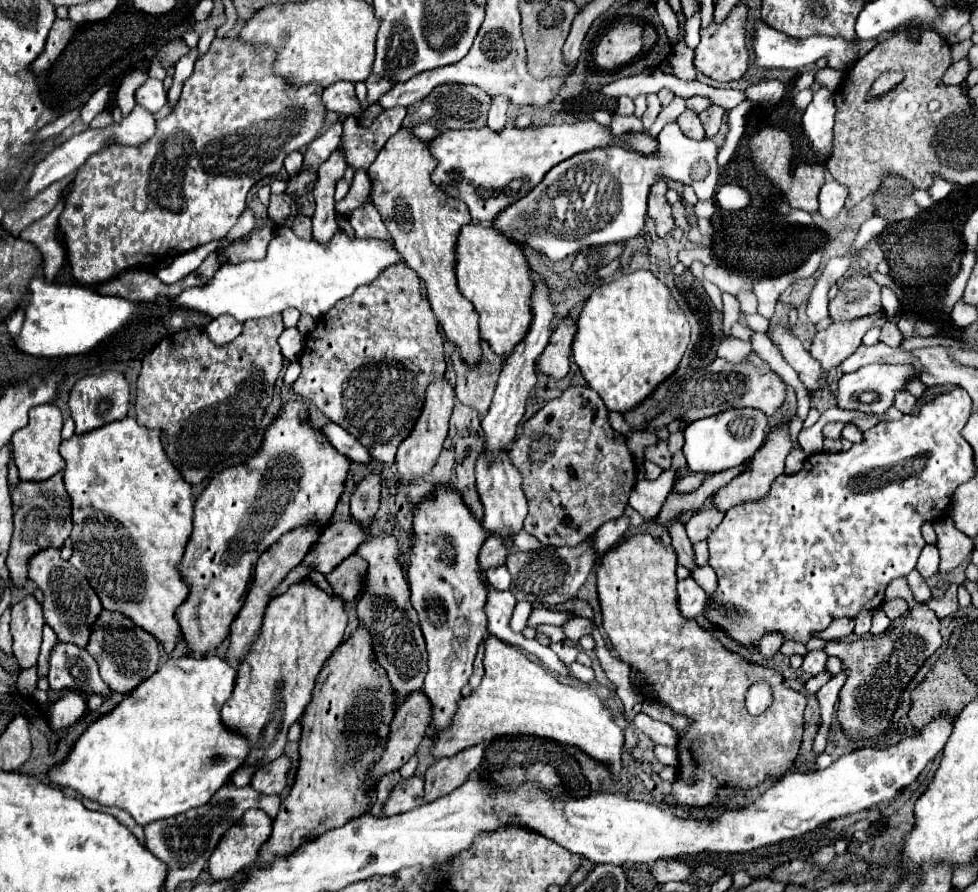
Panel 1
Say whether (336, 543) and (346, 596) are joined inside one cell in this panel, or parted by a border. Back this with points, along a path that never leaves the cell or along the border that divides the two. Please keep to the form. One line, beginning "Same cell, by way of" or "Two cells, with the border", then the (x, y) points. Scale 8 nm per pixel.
Two cells, with the border (326, 575), (337, 568), (343, 560), (356, 554)

